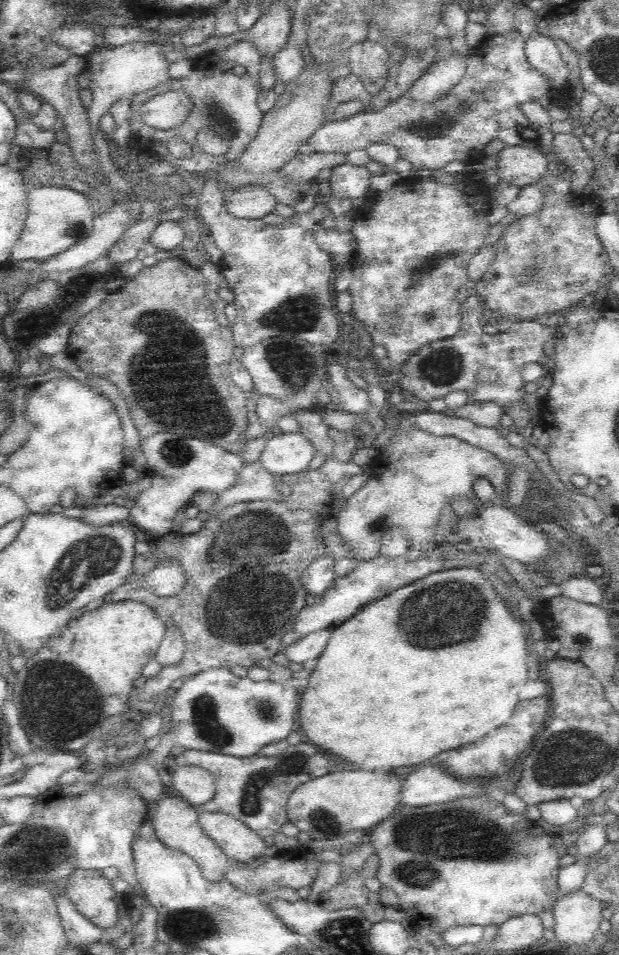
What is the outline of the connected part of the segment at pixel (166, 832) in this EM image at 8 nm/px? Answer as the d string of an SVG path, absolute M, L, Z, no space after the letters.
M164 795L156 802L154 816L150 816L155 835L170 850L178 850L186 854L201 870L202 876L210 882L218 882L224 878L229 868L229 857L206 834L198 823L198 810L181 797Z

